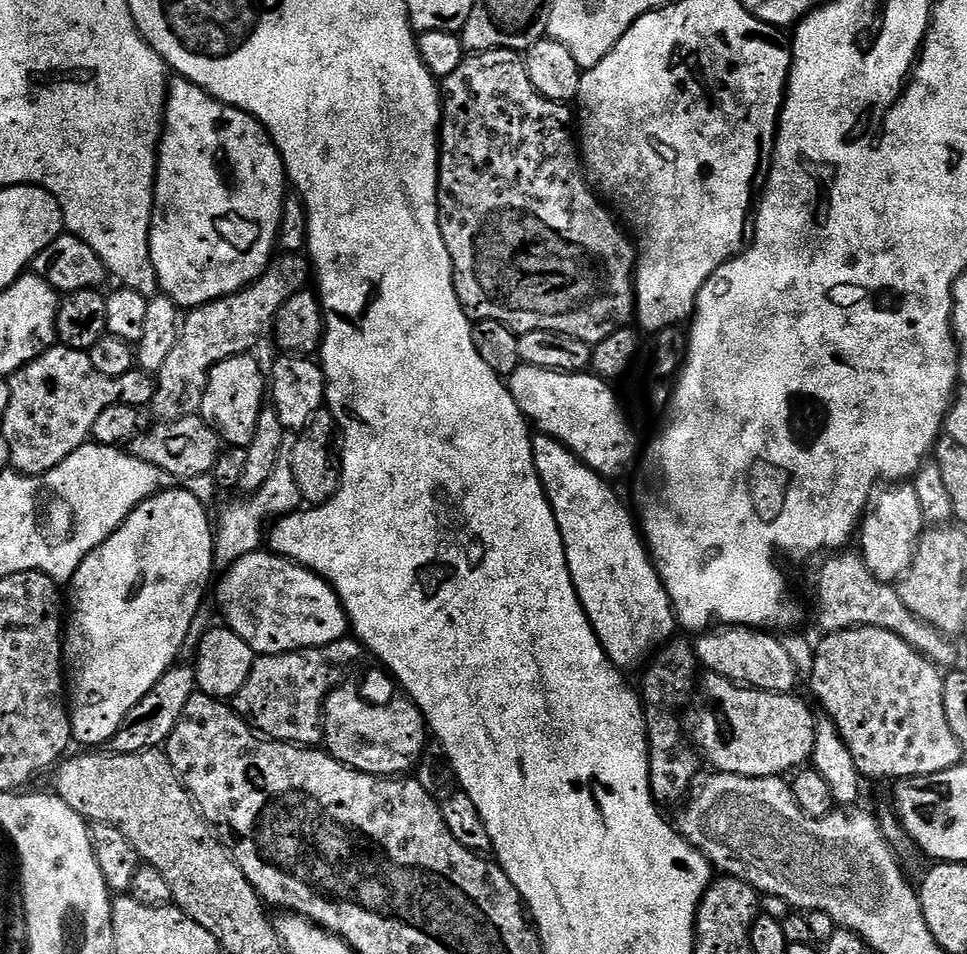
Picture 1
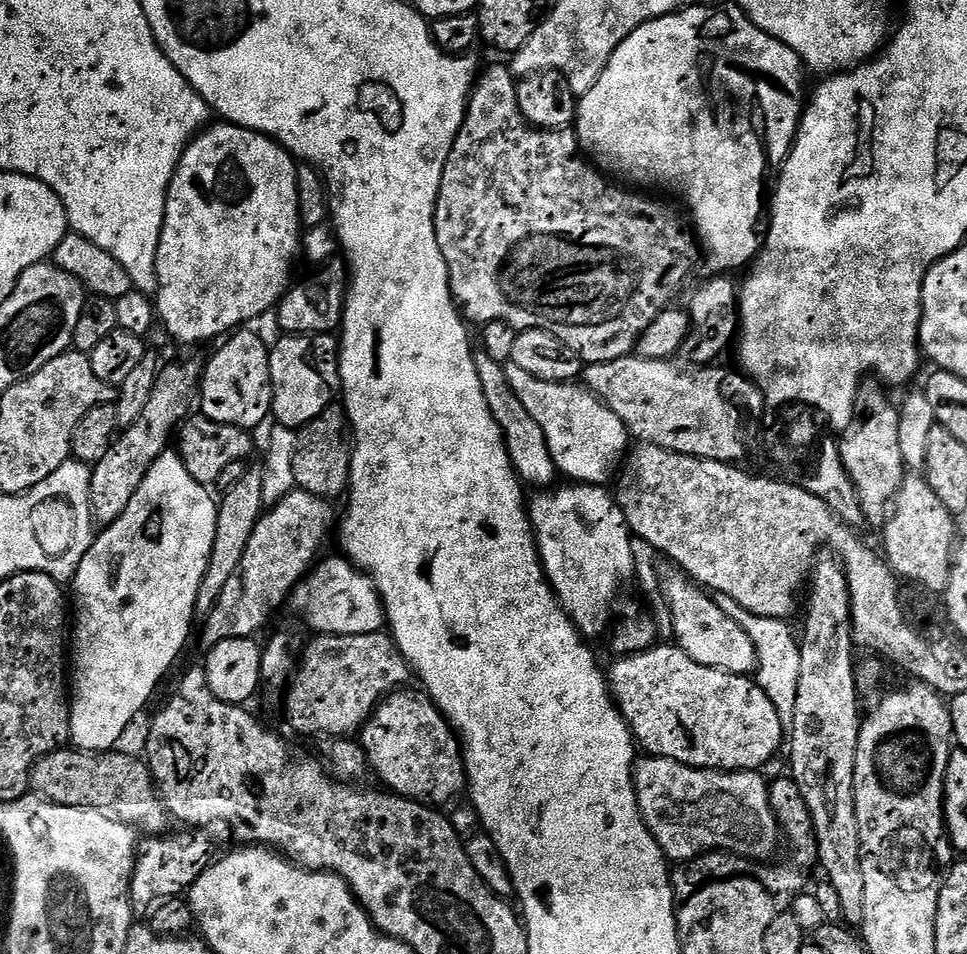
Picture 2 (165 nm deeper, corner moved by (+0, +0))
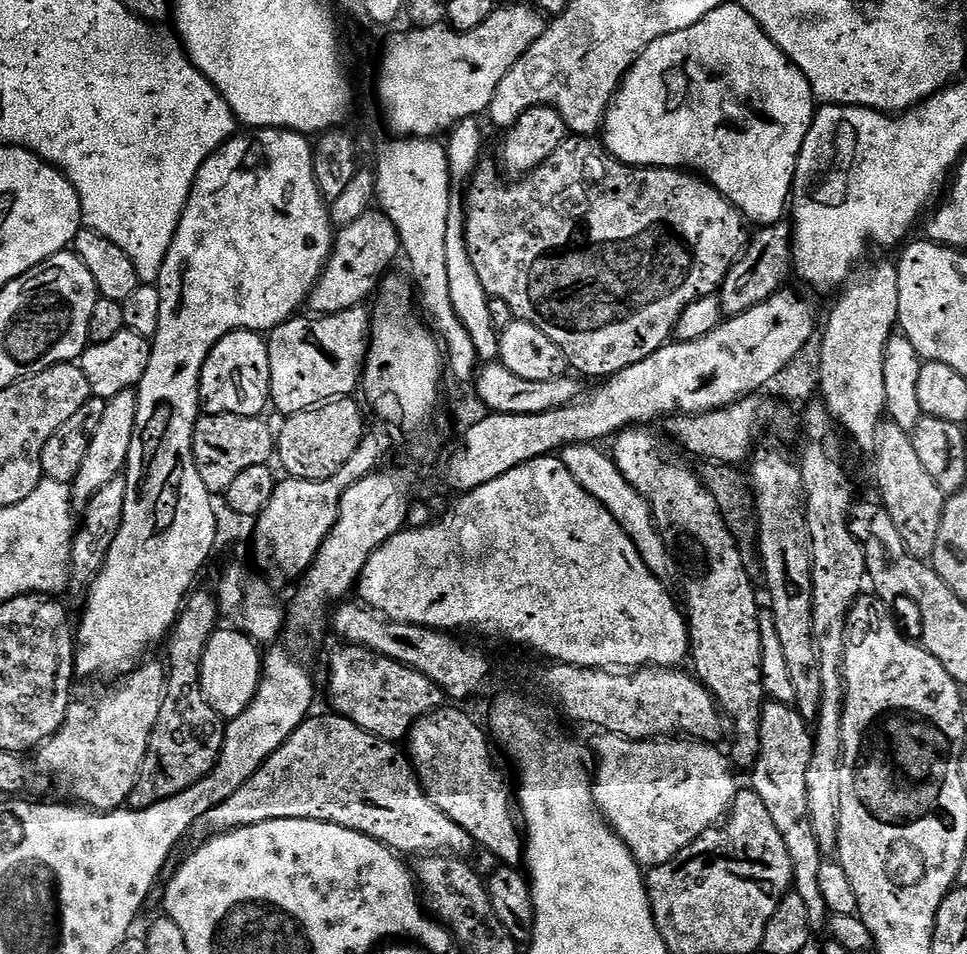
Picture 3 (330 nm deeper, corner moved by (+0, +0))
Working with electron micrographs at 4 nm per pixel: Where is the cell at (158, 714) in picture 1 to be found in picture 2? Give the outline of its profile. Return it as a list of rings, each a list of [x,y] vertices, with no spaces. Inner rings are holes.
[[[293,490],[286,494],[276,505],[269,507],[254,526],[254,534],[250,534],[250,543],[246,545],[246,554],[242,554],[242,562],[238,562],[238,570],[226,582],[222,594],[218,594],[218,602],[208,616],[203,617],[204,629],[200,632],[201,649],[207,650],[218,646],[218,642],[226,642],[234,638],[243,640],[255,637],[255,632],[264,628],[264,623],[279,610],[280,606],[291,597],[295,587],[308,575],[317,563],[316,555],[328,536],[328,527],[335,525],[338,512],[332,509],[332,500],[324,500],[309,492]]]

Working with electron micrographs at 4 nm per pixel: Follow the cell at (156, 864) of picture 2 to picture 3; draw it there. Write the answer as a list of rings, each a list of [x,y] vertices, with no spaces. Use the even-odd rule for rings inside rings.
[[[327,714],[328,716],[316,715],[309,715],[308,719],[301,722],[298,730],[294,730],[294,734],[290,734],[290,738],[286,738],[286,742],[282,747],[274,750],[274,754],[270,754],[270,758],[266,758],[266,762],[262,762],[260,769],[246,782],[242,782],[242,787],[234,790],[234,794],[230,794],[230,798],[226,798],[226,802],[218,802],[218,806],[214,806],[214,810],[210,810],[205,814],[202,821],[202,828],[204,827],[208,831],[208,834],[233,832],[235,828],[258,826],[258,822],[298,818],[299,820],[317,820],[318,822],[326,822],[327,824],[337,824],[343,828],[361,832],[370,838],[374,838],[379,844],[386,845],[387,848],[392,849],[397,854],[409,852],[412,858],[438,856],[441,854],[451,854],[457,858],[464,858],[469,855],[467,853],[468,851],[473,851],[474,845],[470,834],[466,834],[466,830],[462,830],[462,826],[458,826],[458,822],[450,822],[450,818],[446,818],[446,814],[442,814],[442,810],[438,810],[438,806],[434,806],[434,802],[430,802],[430,798],[424,793],[424,788],[421,786],[419,778],[416,777],[416,769],[413,768],[411,759],[405,755],[399,743],[378,738],[374,734],[362,730],[362,726],[350,722],[344,716],[337,716],[335,714]]]

